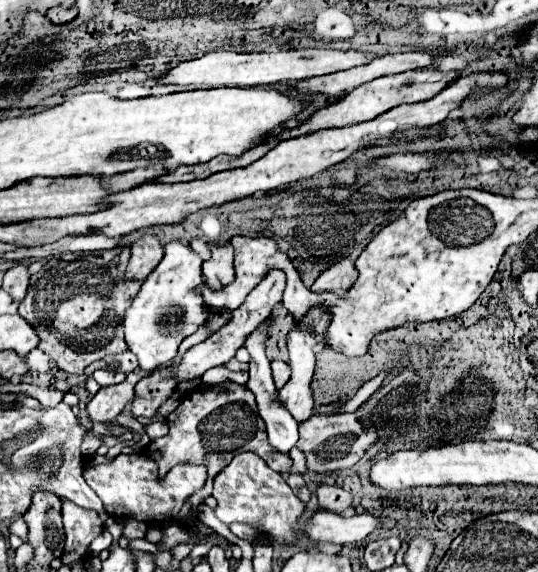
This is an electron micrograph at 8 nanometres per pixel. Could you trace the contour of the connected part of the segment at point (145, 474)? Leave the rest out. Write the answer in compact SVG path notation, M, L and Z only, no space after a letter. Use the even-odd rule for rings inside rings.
M134 452L134 454L120 453L110 464L92 464L92 460L84 458L82 474L86 484L94 492L98 492L100 498L104 500L108 514L122 516L126 512L132 512L136 520L168 522L174 520L174 516L178 516L184 500L204 484L206 466L178 464L164 476L164 484L158 484L154 460L150 460L150 456L146 456L144 452Z

